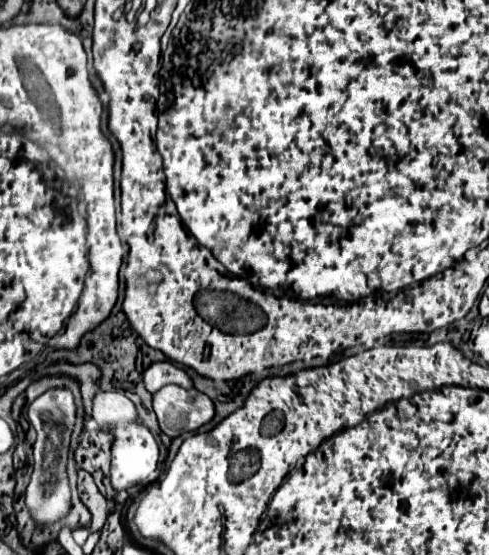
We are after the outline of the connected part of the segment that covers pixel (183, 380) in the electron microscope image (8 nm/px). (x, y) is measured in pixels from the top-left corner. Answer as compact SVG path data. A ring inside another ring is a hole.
M161 361L161 363L153 363L145 373L143 373L143 381L145 381L145 387L149 393L155 393L159 391L161 387L169 385L169 383L175 383L179 387L185 387L185 389L191 389L193 387L193 381L191 377L177 365L169 363L169 361Z

